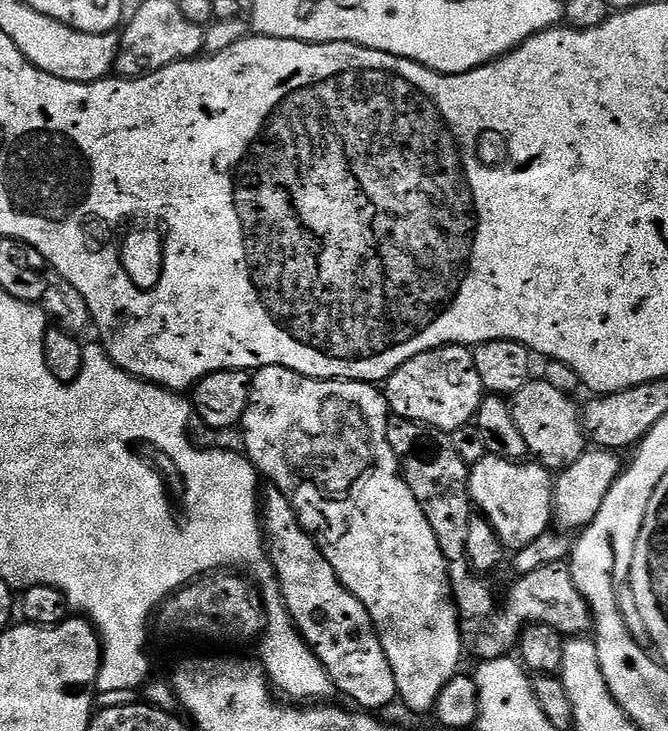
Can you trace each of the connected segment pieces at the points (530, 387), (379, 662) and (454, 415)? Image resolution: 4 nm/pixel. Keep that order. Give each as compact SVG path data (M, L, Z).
M542 378L529 380L510 400L514 422L526 442L528 456L556 474L574 466L574 462L578 462L578 458L582 458L586 451L582 408L572 400L575 399L569 393L554 390L554 386Z
M271 486L262 492L262 531L286 610L302 638L330 674L335 691L345 692L360 710L384 708L391 700L395 701L394 670L390 670L386 650L382 650L382 642L366 606L342 586L338 574L334 574L334 566L326 562L316 541L301 526L286 494Z
M464 346L435 348L410 358L392 372L382 391L391 415L441 428L449 434L455 433L455 428L464 428L467 424L469 427L475 421L478 406L486 395L471 351Z

